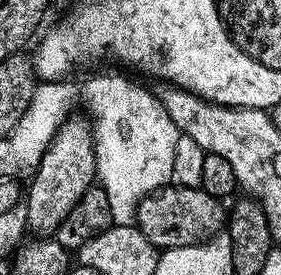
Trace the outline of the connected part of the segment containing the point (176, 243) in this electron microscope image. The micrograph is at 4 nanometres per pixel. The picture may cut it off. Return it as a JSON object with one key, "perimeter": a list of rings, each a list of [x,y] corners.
{"perimeter":[[[166,187],[148,194],[137,207],[135,224],[143,235],[158,250],[184,250],[186,247],[196,246],[197,241],[205,241],[217,232],[224,230],[227,225],[227,209],[218,198],[207,195],[201,188],[184,189]]]}

